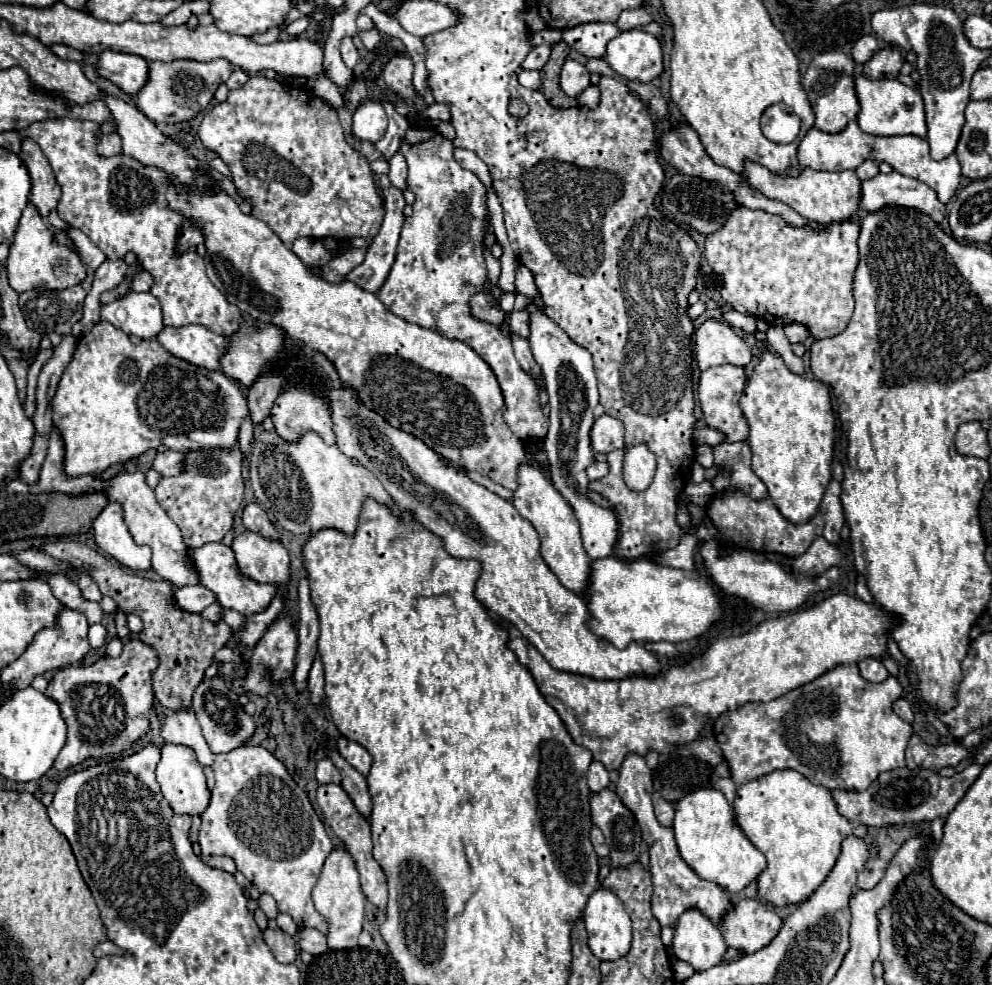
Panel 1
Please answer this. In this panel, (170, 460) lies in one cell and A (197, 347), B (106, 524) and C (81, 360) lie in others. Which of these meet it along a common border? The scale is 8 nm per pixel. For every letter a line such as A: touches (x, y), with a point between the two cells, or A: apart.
A: apart
B: apart
C: touches (177, 451)

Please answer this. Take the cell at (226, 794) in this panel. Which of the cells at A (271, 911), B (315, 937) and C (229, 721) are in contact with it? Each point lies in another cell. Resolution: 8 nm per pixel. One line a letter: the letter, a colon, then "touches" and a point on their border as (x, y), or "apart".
A: touches (272, 898)
B: touches (314, 928)
C: touches (206, 739)

